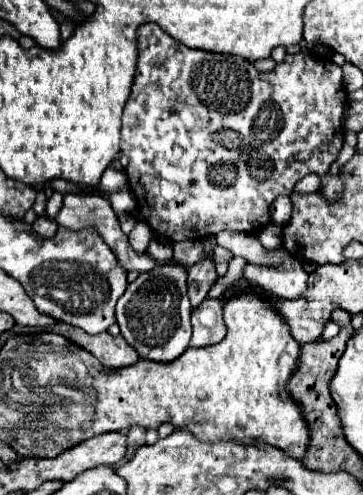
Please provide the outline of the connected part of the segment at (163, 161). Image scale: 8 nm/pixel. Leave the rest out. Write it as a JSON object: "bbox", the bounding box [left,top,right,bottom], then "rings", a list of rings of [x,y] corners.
{"bbox":[121,23,347,241],"rings":[[[143,23],[137,29],[137,71],[131,85],[131,95],[123,109],[123,131],[121,131],[121,151],[129,157],[127,165],[127,177],[129,187],[135,193],[137,207],[143,215],[143,219],[151,225],[151,229],[159,235],[165,235],[169,241],[183,241],[183,239],[203,239],[211,233],[219,231],[243,231],[243,233],[255,233],[265,223],[269,223],[269,205],[279,195],[289,195],[299,179],[303,179],[307,173],[319,173],[323,177],[323,193],[327,199],[335,199],[343,191],[343,183],[339,177],[327,177],[327,171],[331,163],[337,159],[341,145],[343,145],[343,113],[347,105],[347,91],[343,87],[343,71],[341,67],[329,59],[329,57],[315,57],[311,53],[297,53],[287,55],[283,63],[279,63],[269,73],[259,73],[253,63],[233,57],[233,55],[219,55],[219,53],[205,53],[201,49],[189,49],[175,41],[171,35],[167,35],[161,27],[155,23]]]}

